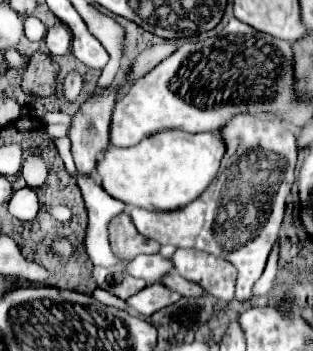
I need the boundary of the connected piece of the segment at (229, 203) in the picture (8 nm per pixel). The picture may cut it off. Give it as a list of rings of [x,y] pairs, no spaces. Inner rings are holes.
[[[233,115],[233,119],[219,129],[219,135],[225,139],[223,165],[213,183],[193,203],[175,211],[145,211],[133,207],[131,219],[141,235],[161,245],[195,247],[229,259],[239,271],[235,297],[237,301],[249,301],[255,297],[253,285],[261,277],[267,255],[277,241],[285,201],[295,181],[297,143],[293,131],[287,131],[283,123],[255,115]],[[249,183],[265,183],[265,195],[259,193],[261,207],[255,207],[255,197],[249,197]],[[243,199],[245,203],[241,203]]]

